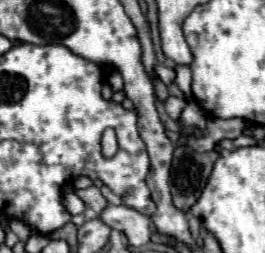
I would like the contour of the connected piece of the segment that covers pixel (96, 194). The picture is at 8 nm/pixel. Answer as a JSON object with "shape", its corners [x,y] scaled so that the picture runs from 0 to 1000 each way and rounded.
{"shape":[[[340,735],[340,743],[325,743],[325,751],[287,751],[287,767],[302,775],[302,791],[309,791],[332,822],[347,822],[347,830],[362,830],[362,838],[377,838],[377,830],[392,830],[392,814],[408,814],[400,783],[385,775],[385,759],[377,759],[362,735]]]}

